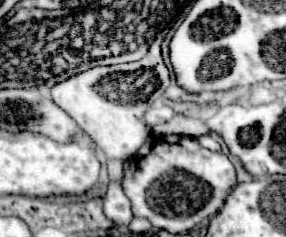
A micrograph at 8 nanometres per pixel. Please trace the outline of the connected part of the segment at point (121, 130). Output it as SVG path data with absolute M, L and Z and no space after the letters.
M162 34L150 44L148 54L138 62L96 66L50 88L52 100L78 122L86 136L96 142L110 160L130 160L150 136L150 128L142 122L142 116L148 110L148 98L154 90L170 84L170 72L164 66L160 42Z

